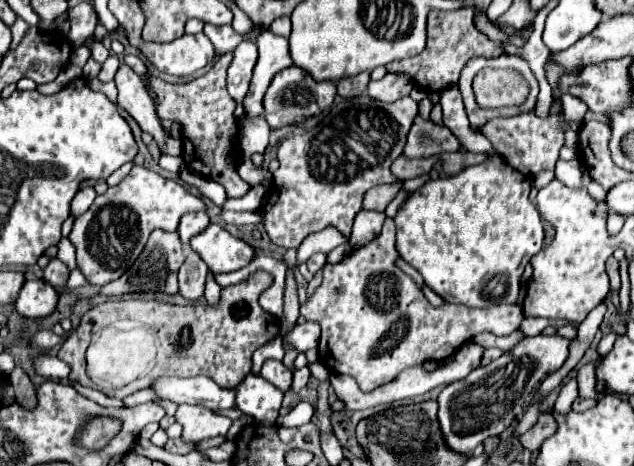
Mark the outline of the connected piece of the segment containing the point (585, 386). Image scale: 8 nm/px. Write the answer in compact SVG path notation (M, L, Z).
M592 362L580 366L580 370L578 370L578 388L580 388L580 396L582 398L594 398L594 400L600 398L594 392L594 384L596 384L594 376L596 376L596 372L594 372L594 364Z

